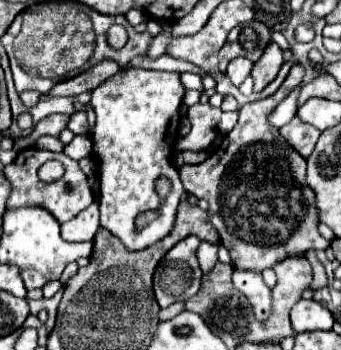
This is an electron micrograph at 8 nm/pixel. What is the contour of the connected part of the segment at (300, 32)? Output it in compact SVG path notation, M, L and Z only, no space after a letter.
M304 23L295 28L295 38L299 42L311 42L315 38L315 32L311 24Z

